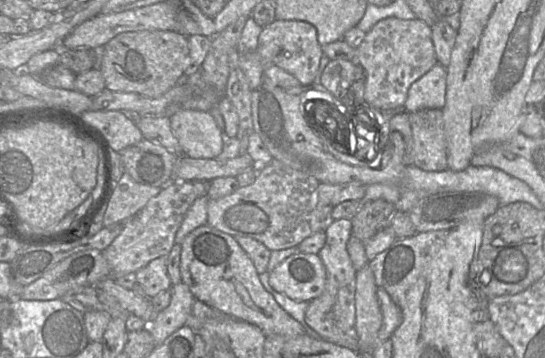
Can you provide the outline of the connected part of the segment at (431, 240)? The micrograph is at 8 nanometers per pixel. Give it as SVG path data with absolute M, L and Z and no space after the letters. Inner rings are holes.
M450 229L418 232L410 237L397 238L387 249L369 261L368 265L374 273L377 287L384 288L400 309L405 306L408 290L443 246L449 231Z

